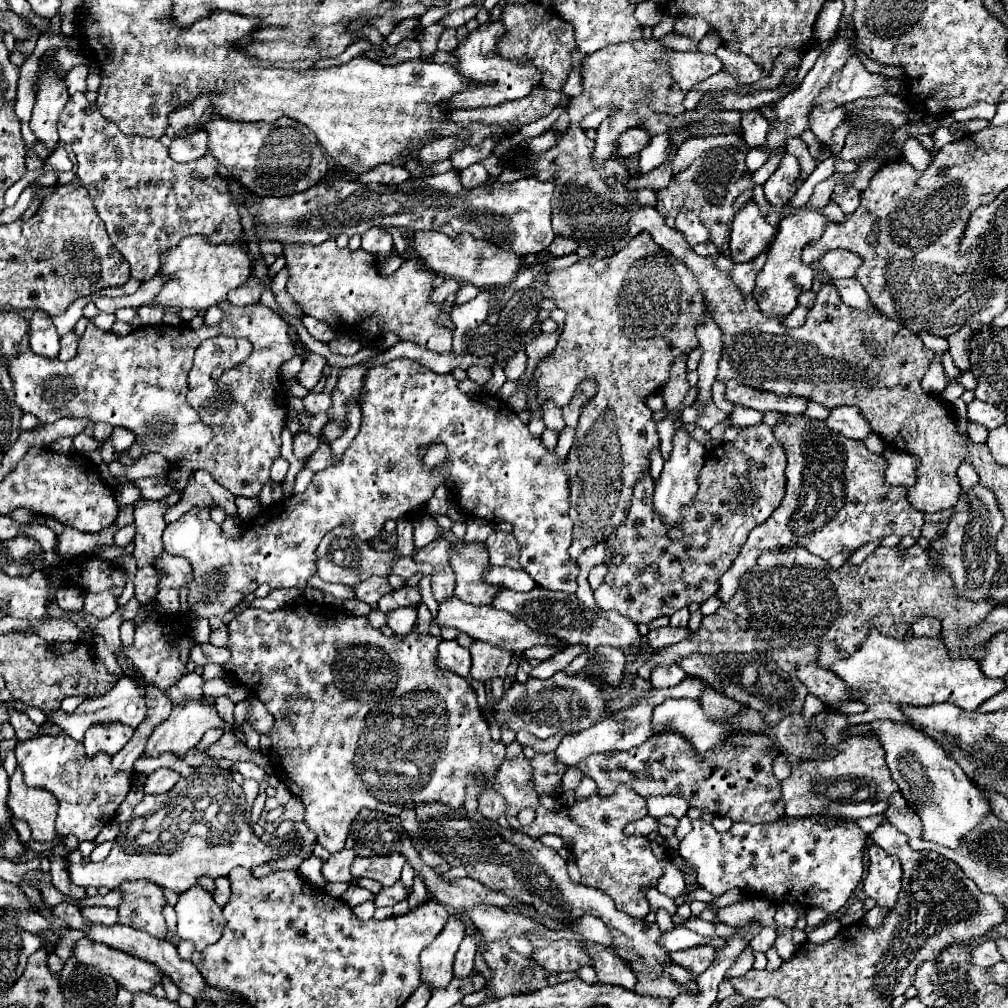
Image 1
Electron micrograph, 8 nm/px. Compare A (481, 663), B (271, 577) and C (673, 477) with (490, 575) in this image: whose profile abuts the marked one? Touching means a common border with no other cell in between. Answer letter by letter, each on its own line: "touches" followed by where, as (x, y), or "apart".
A: apart
B: touches (529, 575)
C: apart

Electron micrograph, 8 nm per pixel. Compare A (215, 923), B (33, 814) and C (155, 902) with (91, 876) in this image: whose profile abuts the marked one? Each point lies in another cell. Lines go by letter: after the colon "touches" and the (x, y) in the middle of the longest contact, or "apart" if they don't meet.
A: touches (188, 889)
B: apart
C: touches (143, 879)

